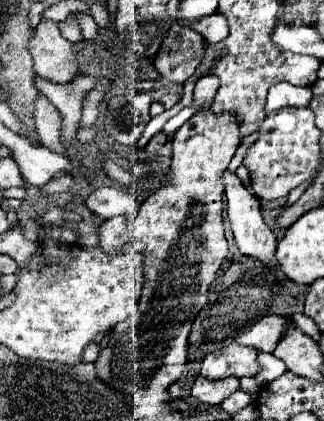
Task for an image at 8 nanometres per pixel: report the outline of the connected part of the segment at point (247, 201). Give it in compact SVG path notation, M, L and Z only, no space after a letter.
M225 172L223 182L225 182L225 196L227 196L227 214L229 214L229 222L231 222L235 242L237 242L241 254L257 258L263 266L269 266L275 256L275 250L277 250L277 238L275 238L273 230L263 222L259 200L253 194L249 194L249 190L241 184L241 180L235 174Z

